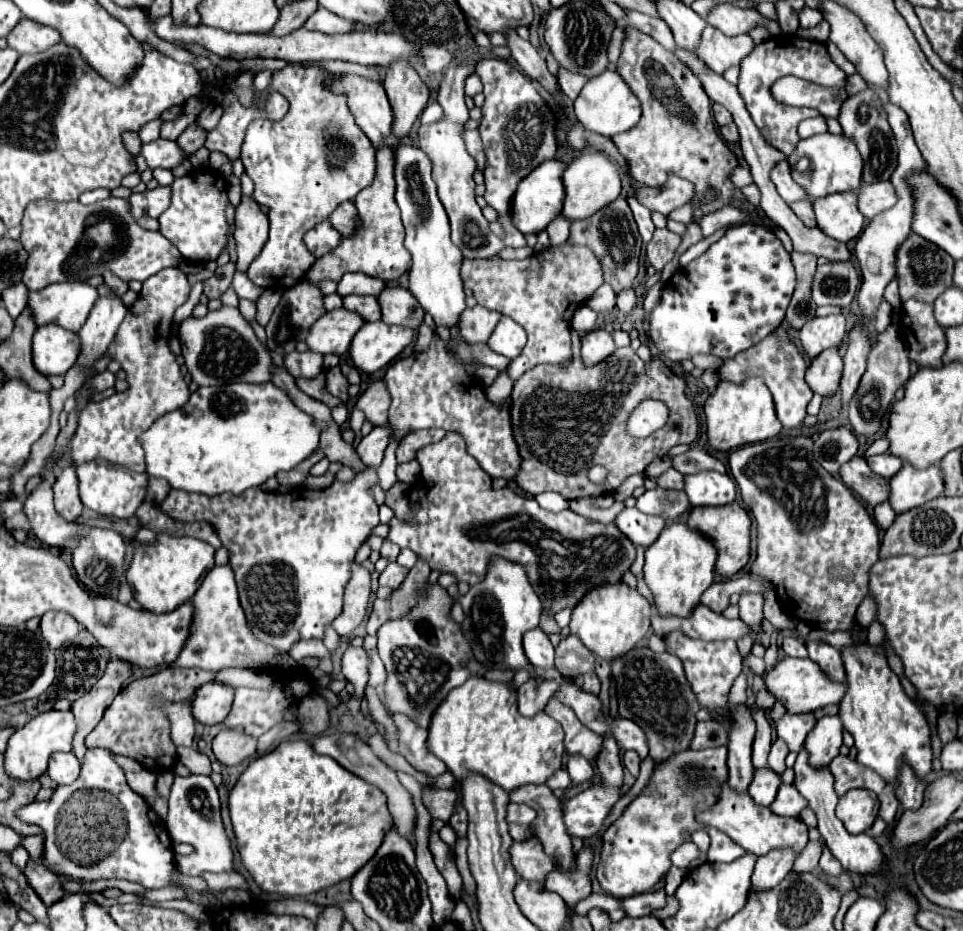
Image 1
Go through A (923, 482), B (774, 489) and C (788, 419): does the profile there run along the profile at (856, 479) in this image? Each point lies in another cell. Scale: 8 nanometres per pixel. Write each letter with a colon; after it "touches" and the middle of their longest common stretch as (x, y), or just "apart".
A: touches (889, 489)
B: touches (853, 492)
C: apart

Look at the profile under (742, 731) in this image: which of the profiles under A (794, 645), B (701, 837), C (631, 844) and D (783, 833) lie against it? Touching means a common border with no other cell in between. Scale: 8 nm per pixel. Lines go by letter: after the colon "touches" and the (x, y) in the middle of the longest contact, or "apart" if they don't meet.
A: apart
B: apart
C: touches (726, 763)
D: touches (735, 789)

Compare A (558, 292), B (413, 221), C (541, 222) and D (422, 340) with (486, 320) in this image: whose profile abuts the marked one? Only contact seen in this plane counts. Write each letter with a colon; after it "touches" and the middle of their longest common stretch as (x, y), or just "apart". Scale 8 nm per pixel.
A: touches (489, 308)
B: touches (460, 317)
C: apart
D: apart

